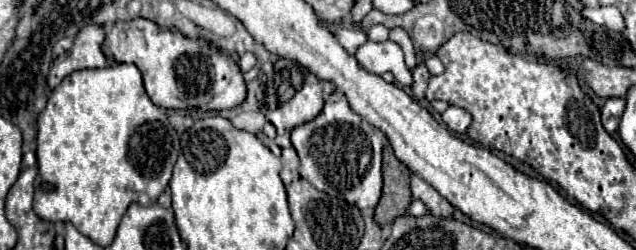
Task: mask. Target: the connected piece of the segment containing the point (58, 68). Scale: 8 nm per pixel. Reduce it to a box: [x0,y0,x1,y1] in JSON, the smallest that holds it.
[47,26,107,90]

